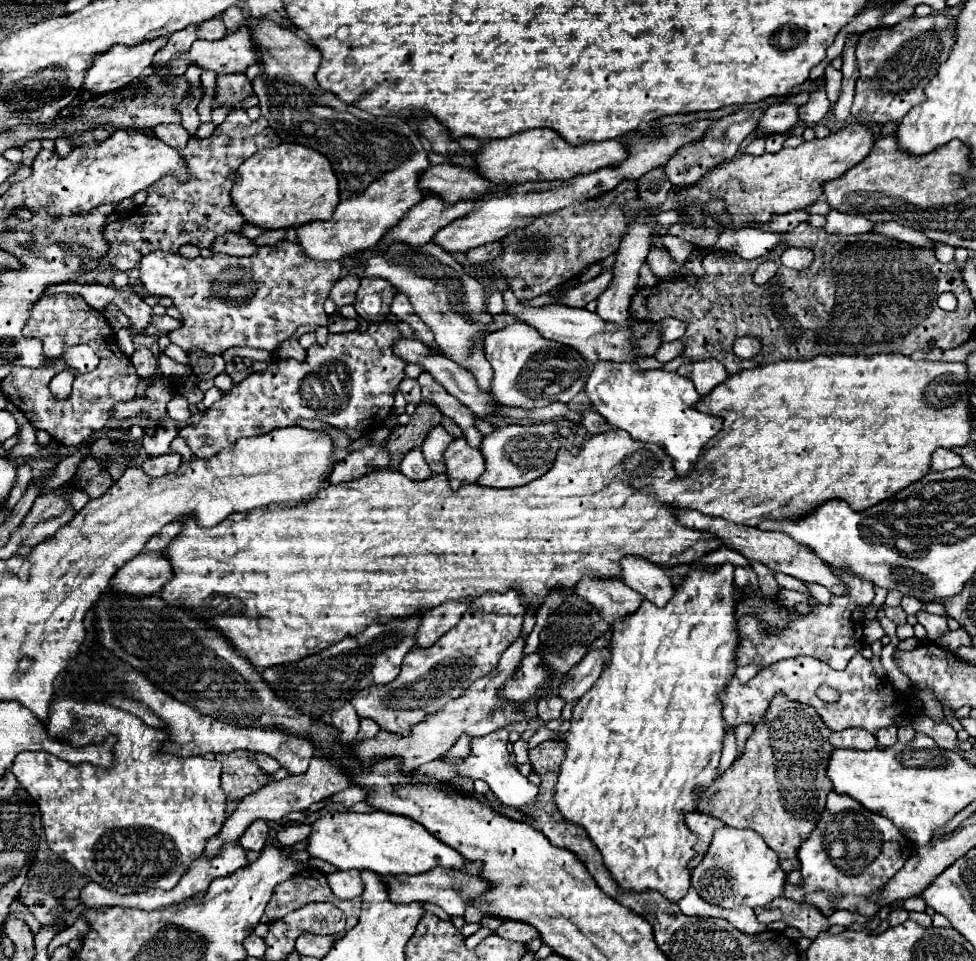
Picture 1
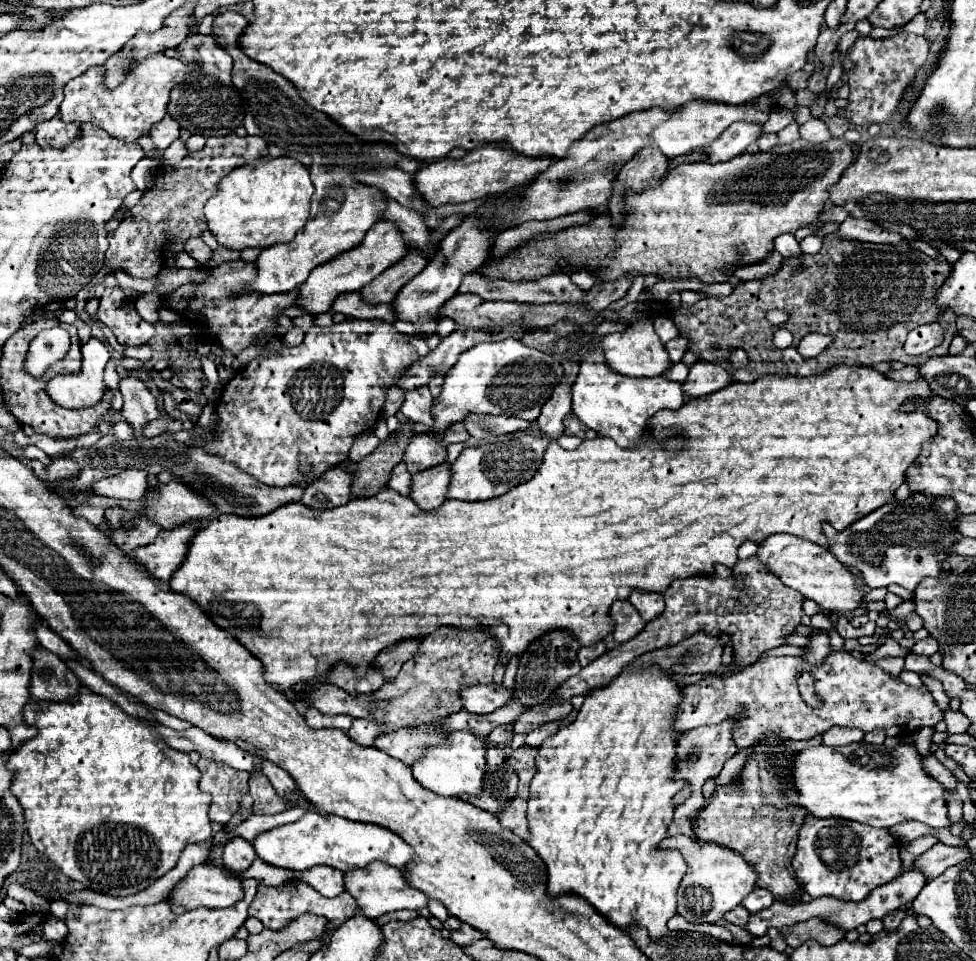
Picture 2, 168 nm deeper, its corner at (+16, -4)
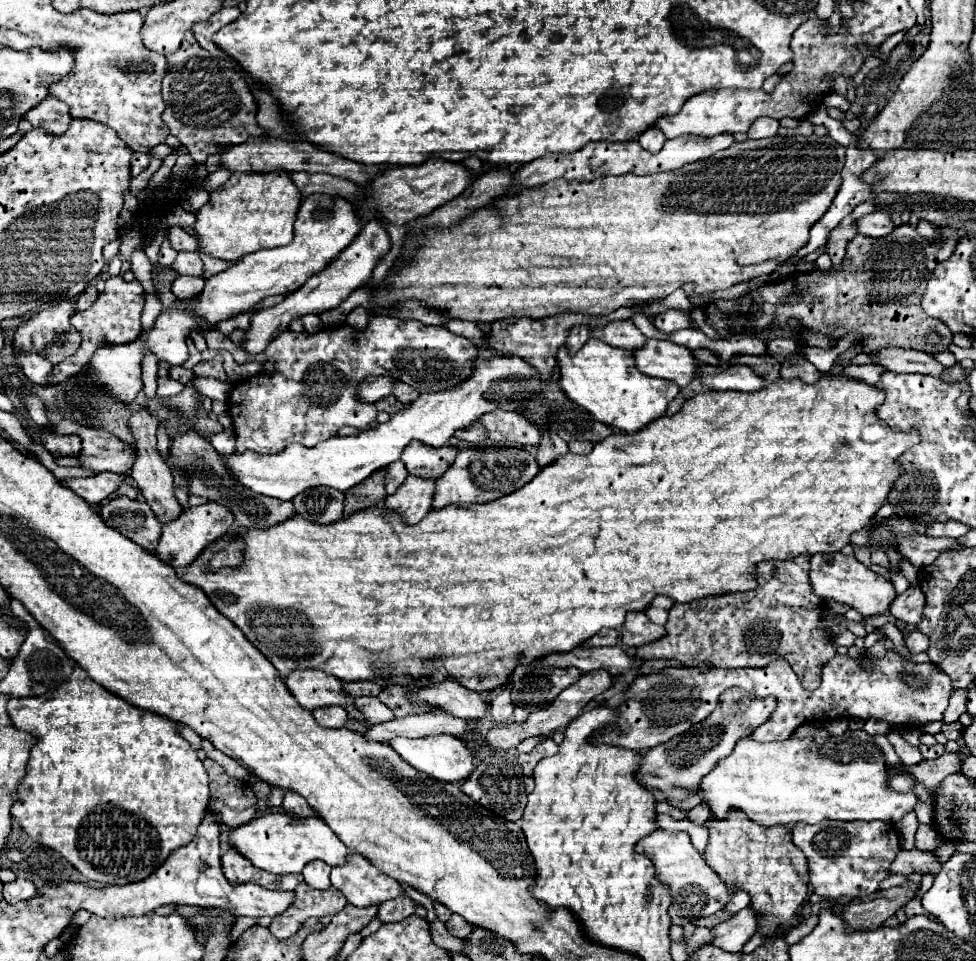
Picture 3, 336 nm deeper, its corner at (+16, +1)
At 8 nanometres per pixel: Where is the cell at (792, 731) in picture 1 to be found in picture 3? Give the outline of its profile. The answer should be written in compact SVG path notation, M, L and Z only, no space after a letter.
M728 810L724 820L708 820L710 838L704 848L704 860L712 866L726 884L736 884L738 890L746 890L752 898L752 908L758 912L758 932L764 936L776 936L780 926L796 926L802 922L800 906L810 894L808 866L804 854L794 846L790 830L786 826L762 826L742 810Z

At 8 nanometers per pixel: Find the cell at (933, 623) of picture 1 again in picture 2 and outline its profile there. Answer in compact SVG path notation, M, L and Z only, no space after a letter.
M912 599L910 601L902 601L896 609L892 609L890 611L890 617L904 621L910 631L922 629L922 617L916 613L916 605L914 605Z

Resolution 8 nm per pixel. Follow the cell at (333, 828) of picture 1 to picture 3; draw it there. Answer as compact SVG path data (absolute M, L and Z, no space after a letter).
M284 812L278 814L258 814L250 822L238 826L230 832L230 844L244 854L256 868L272 874L294 874L310 860L324 860L330 866L342 866L348 858L348 848L338 840L338 836L324 824L322 818L296 818Z

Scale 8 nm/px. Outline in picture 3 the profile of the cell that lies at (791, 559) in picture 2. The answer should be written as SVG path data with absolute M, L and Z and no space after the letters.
M834 552L834 554L812 554L810 556L810 586L812 592L816 592L816 596L824 598L824 600L836 600L836 602L844 602L850 604L850 608L858 610L864 616L878 616L884 614L890 606L890 602L896 598L894 586L890 580L874 574L870 568L866 568L864 564L860 564L856 558L852 556L844 556L842 552Z

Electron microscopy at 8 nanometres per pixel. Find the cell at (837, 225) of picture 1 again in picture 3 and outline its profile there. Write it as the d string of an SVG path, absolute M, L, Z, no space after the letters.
M882 210L862 216L856 224L858 224L858 232L862 236L872 236L872 238L888 236L894 230L894 224L892 224L890 216L886 212L882 212Z

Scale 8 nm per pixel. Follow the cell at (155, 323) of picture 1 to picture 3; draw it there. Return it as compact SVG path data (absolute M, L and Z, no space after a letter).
M122 276L108 278L106 280L106 290L100 292L100 296L92 304L92 308L88 308L84 312L76 312L70 318L72 326L82 334L82 346L74 355L53 367L52 374L48 377L48 384L52 386L62 384L69 377L77 374L84 362L85 365L90 362L94 350L100 346L102 338L112 342L112 344L128 344L128 342L136 340L136 336L140 336L140 332L142 332L140 314L142 314L142 308L144 308L144 298L146 298L146 292L144 292L144 288L138 280L126 282Z

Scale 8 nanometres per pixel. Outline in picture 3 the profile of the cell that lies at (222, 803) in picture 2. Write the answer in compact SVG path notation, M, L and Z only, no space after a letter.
M206 758L202 764L210 776L210 806L220 820L230 828L238 828L252 820L256 816L256 796L252 788L242 780L230 778L224 768L210 758Z

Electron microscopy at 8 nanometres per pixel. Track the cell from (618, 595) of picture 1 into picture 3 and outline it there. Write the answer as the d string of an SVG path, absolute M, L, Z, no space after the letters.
M628 612L626 622L620 628L622 642L626 646L648 644L648 640L656 640L656 636L664 634L664 626L656 626L644 616L644 612Z

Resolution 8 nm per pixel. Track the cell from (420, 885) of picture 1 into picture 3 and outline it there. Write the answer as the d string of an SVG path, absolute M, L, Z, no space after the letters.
M350 852L348 864L332 868L332 886L354 906L380 906L386 900L404 896L404 888L394 878L378 870L362 854Z

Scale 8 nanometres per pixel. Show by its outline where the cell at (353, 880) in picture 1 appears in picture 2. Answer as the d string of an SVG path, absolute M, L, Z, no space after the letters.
M312 867L300 873L294 873L294 879L316 889L322 897L336 897L344 893L344 879L338 869L332 867Z

